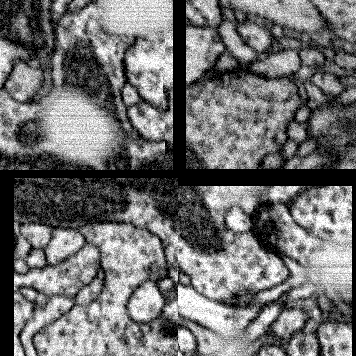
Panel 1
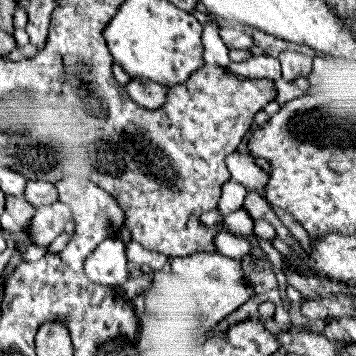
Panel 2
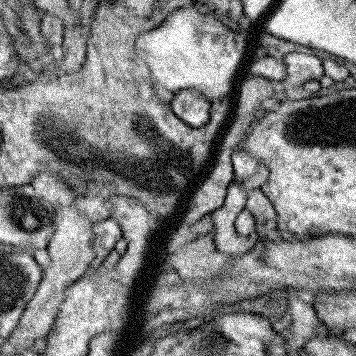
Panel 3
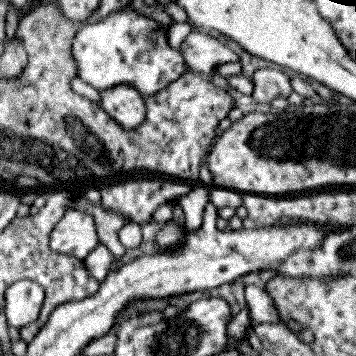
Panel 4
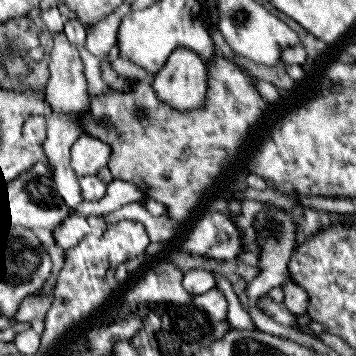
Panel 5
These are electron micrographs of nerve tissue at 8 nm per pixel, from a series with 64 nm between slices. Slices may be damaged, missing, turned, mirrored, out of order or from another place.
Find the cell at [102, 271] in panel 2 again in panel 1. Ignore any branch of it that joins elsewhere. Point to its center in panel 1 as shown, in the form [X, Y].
[147, 303]

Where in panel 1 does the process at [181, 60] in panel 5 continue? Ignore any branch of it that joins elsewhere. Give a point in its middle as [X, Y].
[152, 124]

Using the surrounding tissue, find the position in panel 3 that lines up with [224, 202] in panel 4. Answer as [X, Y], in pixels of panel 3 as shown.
[255, 210]

